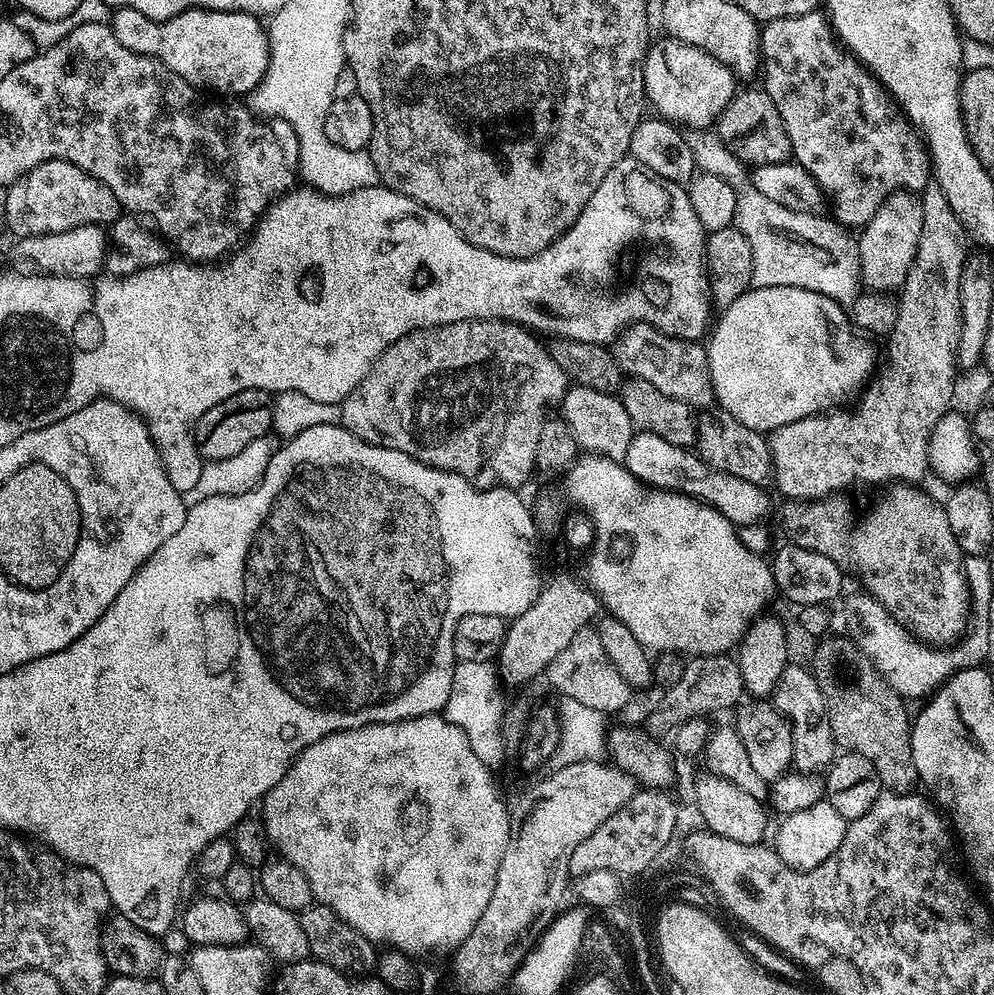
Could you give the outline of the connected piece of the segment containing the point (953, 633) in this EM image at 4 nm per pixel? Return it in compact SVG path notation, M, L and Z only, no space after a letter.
M896 482L888 487L893 488L886 489L861 520L856 520L851 506L840 494L785 503L788 504L784 508L787 543L826 554L826 558L839 566L841 572L849 577L857 576L860 579L859 587L873 596L881 608L903 624L921 644L939 650L959 645L968 628L968 615L973 615L974 605L964 573L966 557L954 538L954 530L950 530L950 518L946 518L944 504L912 482Z

